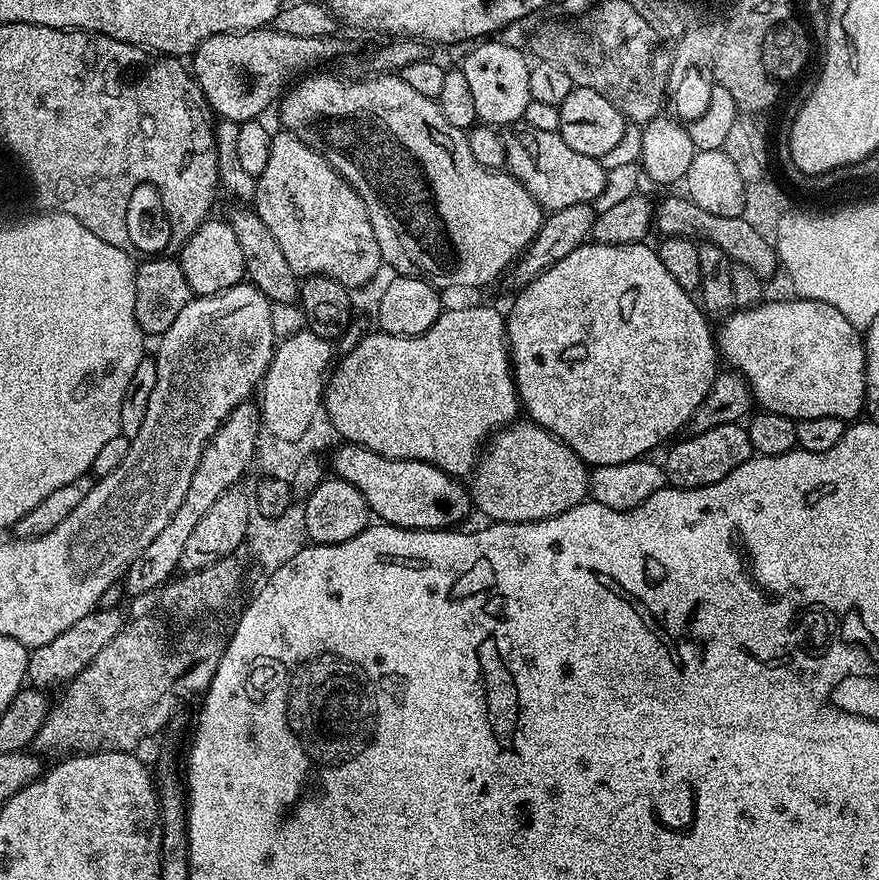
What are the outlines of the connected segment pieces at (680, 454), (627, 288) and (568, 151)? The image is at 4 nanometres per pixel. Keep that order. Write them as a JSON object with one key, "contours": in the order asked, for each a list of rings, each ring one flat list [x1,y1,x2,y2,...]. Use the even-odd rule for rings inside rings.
{"contours":[[[743,423,714,426,714,430,706,430,697,436,689,435,688,440,684,439,677,439,667,449,667,451,669,450,668,457,662,460,667,483,673,488,710,486,722,478,726,478,726,474,730,474,735,468,742,466,742,462,751,460,754,455,747,427]],[[586,242,578,246,578,250,570,250,570,254,562,258,562,262,554,262,554,266,550,266,547,272,538,274,530,283,523,285,512,304,512,309,507,309,506,312,512,379,516,381,516,395,520,398,526,416,528,412,527,419,558,437,566,446,570,446,570,450,574,450,574,454,578,454,578,458,582,458,585,464,592,468,618,466,622,462,647,457,659,444,667,445,673,438,679,437,691,422,694,410,702,406,702,398,710,394,710,386,718,371,716,365,718,345,714,328,708,325,709,317,694,299,693,293,682,290,682,286,678,286,678,282,670,278,670,270,662,266,659,251,650,245,648,242,639,244]],[[527,126,521,132,505,135,504,168,548,212,566,210,566,206,592,204,606,184,605,165,590,154,578,154,560,137,559,131,538,130]]]}

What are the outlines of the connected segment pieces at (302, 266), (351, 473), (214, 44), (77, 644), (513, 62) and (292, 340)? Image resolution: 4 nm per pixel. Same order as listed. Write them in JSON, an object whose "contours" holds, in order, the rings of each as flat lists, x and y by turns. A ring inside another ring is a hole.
{"contours":[[[280,130,280,133,277,131,272,137,270,142,270,159,266,161,266,170,262,170,262,174,256,177,254,211,259,216,260,221,266,226,266,230,270,230,270,234,274,234,274,242,278,242,278,247,282,249,286,262,290,262,290,270,294,270,297,277,325,276,331,280,338,281,339,284,344,285,349,290,355,290,355,288,362,287,363,284,370,283,375,278,376,271,382,268,378,242,374,238,374,230,370,226,370,218,366,214,366,206,362,202,360,195,328,165,326,158,322,158,314,150,310,150,310,146,303,144,298,137,292,135,287,130]],[[347,442,341,443,339,445,341,448,337,447,335,451,331,453,332,456,332,464,330,460,330,468,334,471,335,479,344,480,350,486,354,486,358,491,362,494,362,498,366,498,366,502,368,503,368,511,371,513,373,517,377,521,383,522,385,524,393,524,394,526,398,526,399,528,414,528,417,530,448,530,453,526,460,526,464,519,468,516,468,511,471,513,473,511,474,505,472,502,472,497,470,495,469,489,467,487,464,488,463,483,457,482,453,477,449,476,447,472,444,472,440,468,435,468,432,464,427,464,426,462,418,462,417,460,395,460,394,458,386,458,382,454,374,454,374,450,366,450,362,446,358,446,357,444,349,444]],[[265,26,262,28,252,28,248,32,223,32,222,34,214,34,210,38,206,38,203,42,197,46,195,52,190,57,190,71,193,80,196,82,196,86,201,97,205,96,208,99,208,104,217,112,217,117,220,120,229,120,235,124,245,124,247,120,255,120,263,117,264,111,273,104,274,101,281,95,281,92,285,89,286,83,284,82,294,73,300,71,302,68,308,68,304,70,310,70,314,64,324,64,327,60,336,60,339,56,344,56,348,52,348,44,340,37,340,34,333,34,330,36,323,36,322,38,293,38,290,34,282,34,276,28,271,26]],[[97,607,95,612,86,614,86,618,78,618,70,630,62,630,54,642,46,642,46,646,38,646,31,649,28,658,27,679,35,687,41,690,49,690,55,684,59,686,67,685,69,680,73,680,90,662,94,662,94,657,106,647,112,639,118,638,118,634,126,623,120,608]],[[496,38,485,39,469,51,462,60,462,70,466,74,466,83,470,85,470,94,474,97,474,110,479,123,501,126,512,124,515,120,523,121,526,106,533,100,529,67,529,57,521,49,503,45]],[[307,328,285,337,279,343,260,388,262,402,259,409,262,426,267,433,283,440,298,440,304,435,321,407,325,376,331,365,330,360,334,358,333,352,329,341]]]}

